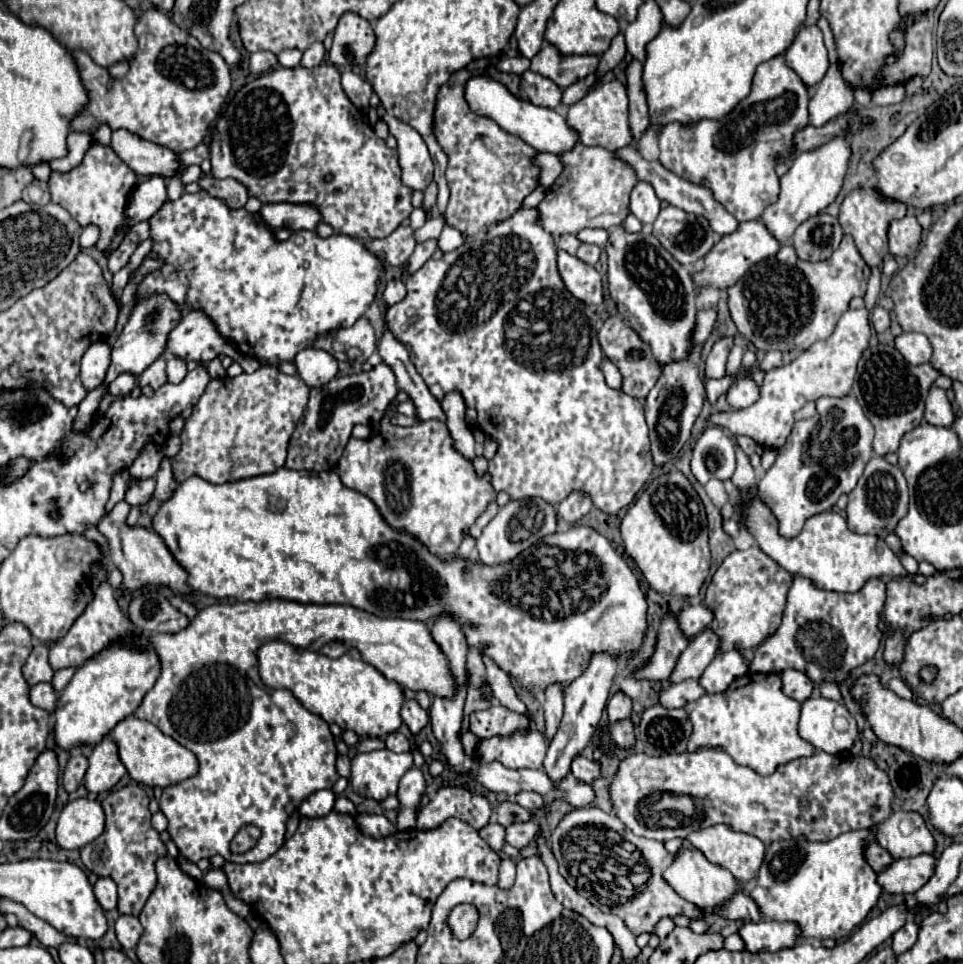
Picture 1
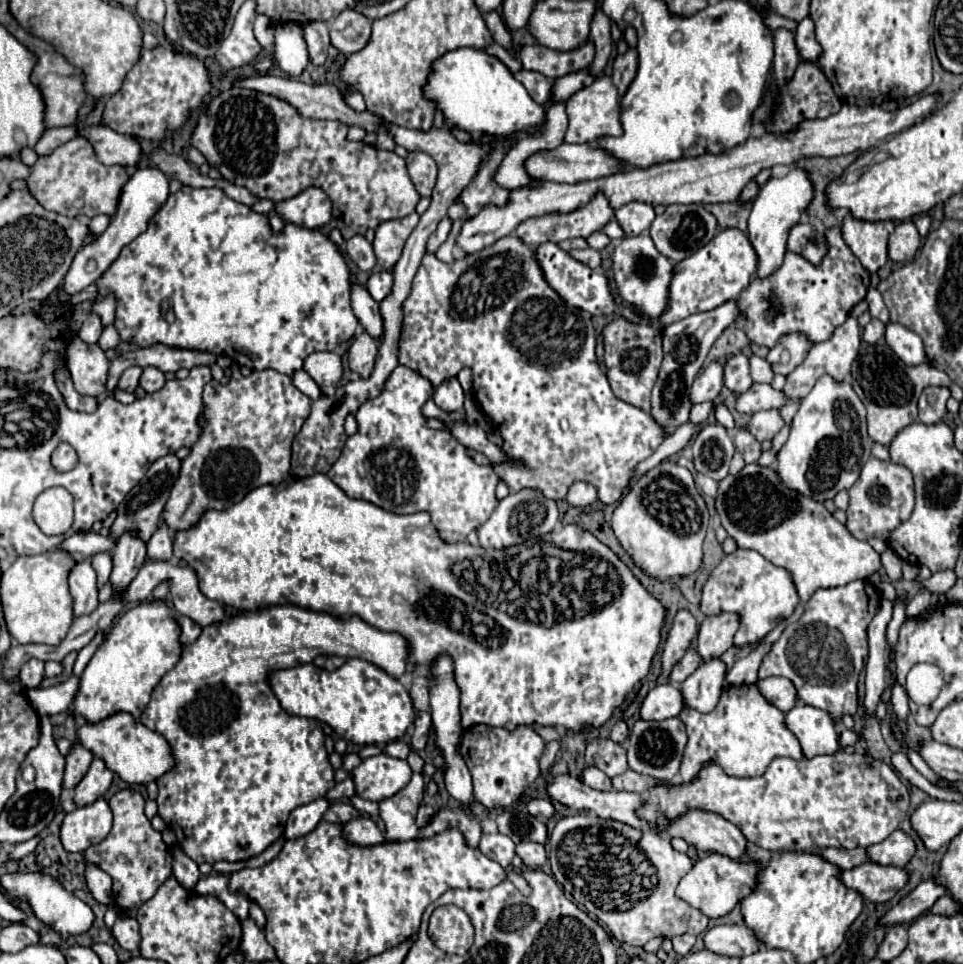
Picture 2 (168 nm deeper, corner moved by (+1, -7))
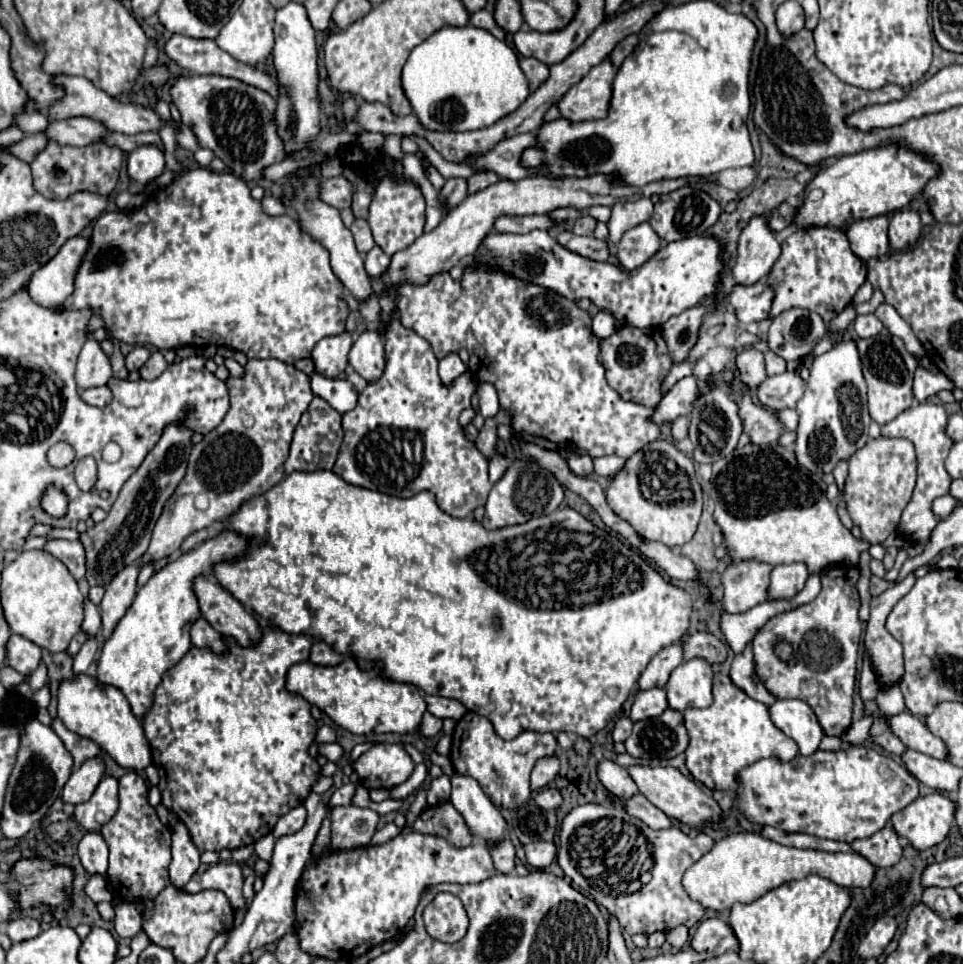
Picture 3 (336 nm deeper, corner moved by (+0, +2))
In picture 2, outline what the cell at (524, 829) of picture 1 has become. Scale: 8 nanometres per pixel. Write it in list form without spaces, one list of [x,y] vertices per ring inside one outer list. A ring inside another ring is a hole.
[[[519,842],[515,848],[517,856],[521,856],[523,864],[529,868],[539,868],[545,862],[545,848],[537,842]]]

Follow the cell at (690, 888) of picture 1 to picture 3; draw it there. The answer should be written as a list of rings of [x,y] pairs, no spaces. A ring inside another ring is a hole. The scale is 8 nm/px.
[[[736,833],[714,843],[712,851],[684,873],[682,883],[690,899],[698,901],[704,909],[724,911],[734,903],[752,903],[770,889],[794,879],[802,879],[810,873],[826,877],[842,887],[868,887],[874,877],[874,867],[854,851],[828,853],[816,849],[796,849],[768,841],[758,833]]]

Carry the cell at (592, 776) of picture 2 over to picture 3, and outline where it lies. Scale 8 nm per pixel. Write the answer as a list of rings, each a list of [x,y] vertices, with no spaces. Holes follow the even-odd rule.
[[[602,761],[598,765],[598,779],[610,793],[614,793],[620,799],[628,799],[638,793],[636,783],[628,777],[628,771],[612,761]]]

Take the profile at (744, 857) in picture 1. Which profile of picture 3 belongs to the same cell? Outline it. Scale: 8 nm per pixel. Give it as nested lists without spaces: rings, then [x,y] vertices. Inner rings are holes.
[[[632,765],[626,769],[628,775],[634,779],[634,783],[638,785],[640,793],[652,803],[656,805],[660,811],[664,811],[670,819],[676,819],[680,823],[686,823],[690,827],[700,827],[704,821],[718,821],[722,811],[720,805],[706,795],[700,785],[696,781],[692,781],[690,777],[682,775],[678,769],[674,767],[648,767],[648,765]]]

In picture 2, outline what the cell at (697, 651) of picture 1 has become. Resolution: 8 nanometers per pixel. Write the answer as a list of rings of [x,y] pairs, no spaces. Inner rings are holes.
[[[735,614],[707,616],[699,626],[697,654],[703,662],[719,658],[725,650],[733,646],[733,634],[739,628],[739,618]]]

